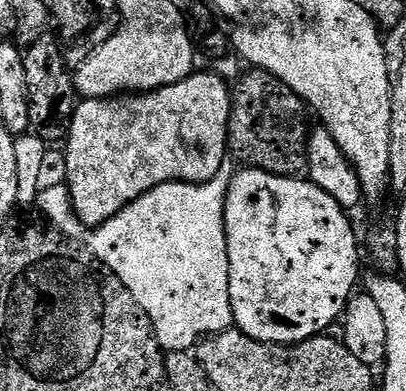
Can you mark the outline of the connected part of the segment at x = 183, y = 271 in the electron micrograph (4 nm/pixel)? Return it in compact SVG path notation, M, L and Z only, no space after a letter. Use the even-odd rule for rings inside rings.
M224 164L220 168L218 175L207 182L169 182L168 184L160 184L156 188L152 188L144 196L137 198L132 204L125 206L120 213L112 216L112 220L108 220L103 226L93 227L87 233L90 235L87 236L85 245L90 253L122 281L122 286L128 288L128 292L132 292L132 296L138 301L140 308L144 308L144 312L154 324L154 334L157 336L160 345L162 345L163 351L193 351L203 338L209 338L211 334L222 334L234 326L234 313L228 296L228 244L226 243L224 216L226 215L226 193L230 187L230 180L235 173L236 170L233 165Z

